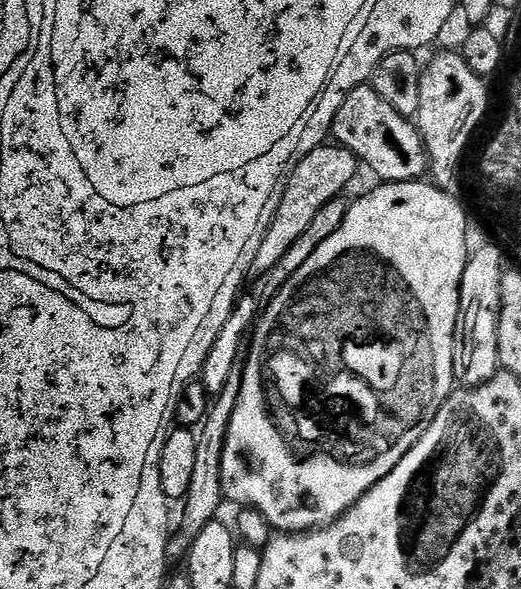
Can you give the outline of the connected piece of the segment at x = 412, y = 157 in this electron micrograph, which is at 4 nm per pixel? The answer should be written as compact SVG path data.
M371 83L356 88L346 98L346 102L342 102L342 110L338 110L334 118L331 139L339 147L353 152L357 161L363 167L365 164L377 176L377 181L393 184L427 177L430 172L428 151L424 148L420 129L388 100L391 99L377 92Z

